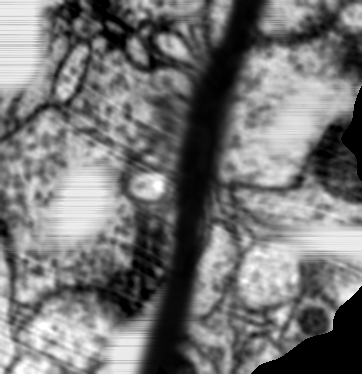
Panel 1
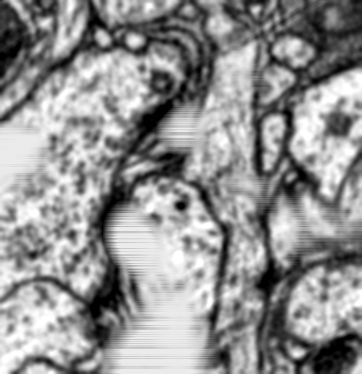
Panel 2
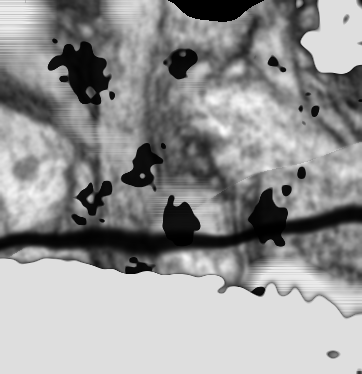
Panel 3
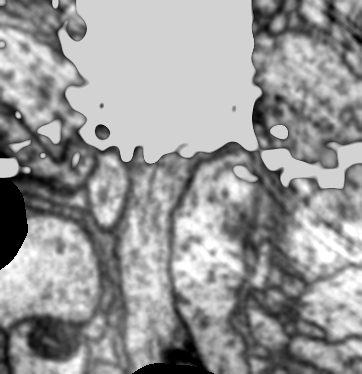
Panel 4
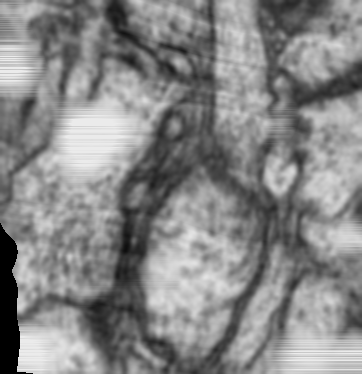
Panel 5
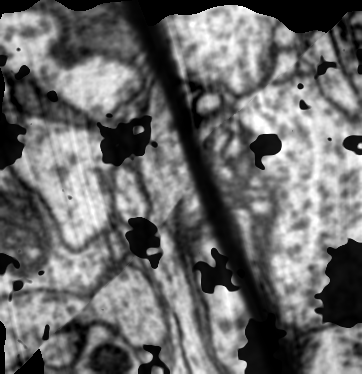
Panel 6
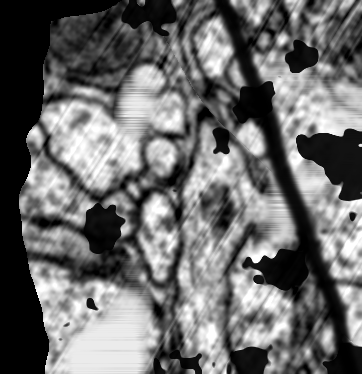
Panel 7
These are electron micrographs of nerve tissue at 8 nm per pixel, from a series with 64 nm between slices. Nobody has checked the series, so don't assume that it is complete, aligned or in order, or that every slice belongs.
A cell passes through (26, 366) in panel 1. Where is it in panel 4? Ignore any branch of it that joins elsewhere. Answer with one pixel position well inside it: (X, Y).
(354, 357)

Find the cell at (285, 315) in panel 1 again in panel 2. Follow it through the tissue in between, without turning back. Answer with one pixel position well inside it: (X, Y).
(295, 352)

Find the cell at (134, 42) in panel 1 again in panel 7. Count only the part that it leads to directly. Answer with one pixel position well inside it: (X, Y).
(264, 42)

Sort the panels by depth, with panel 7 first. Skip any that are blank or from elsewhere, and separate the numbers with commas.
7, 4, 2, 3, 6, 5, 1

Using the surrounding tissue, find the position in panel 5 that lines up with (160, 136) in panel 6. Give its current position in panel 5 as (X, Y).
(253, 101)

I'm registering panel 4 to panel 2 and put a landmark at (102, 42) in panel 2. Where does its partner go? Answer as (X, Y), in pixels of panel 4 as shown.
(276, 30)

